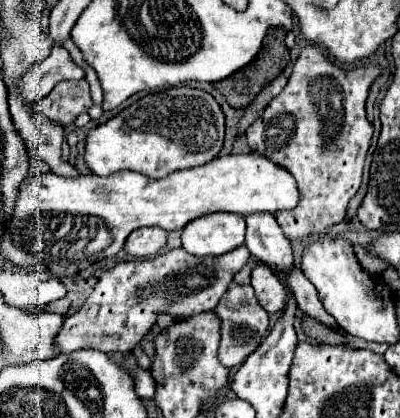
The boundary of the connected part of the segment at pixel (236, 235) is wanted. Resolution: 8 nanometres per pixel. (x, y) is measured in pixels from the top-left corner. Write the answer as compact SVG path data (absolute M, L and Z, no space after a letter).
M214 213L190 221L182 229L182 247L192 255L222 255L244 245L246 219L242 215Z

